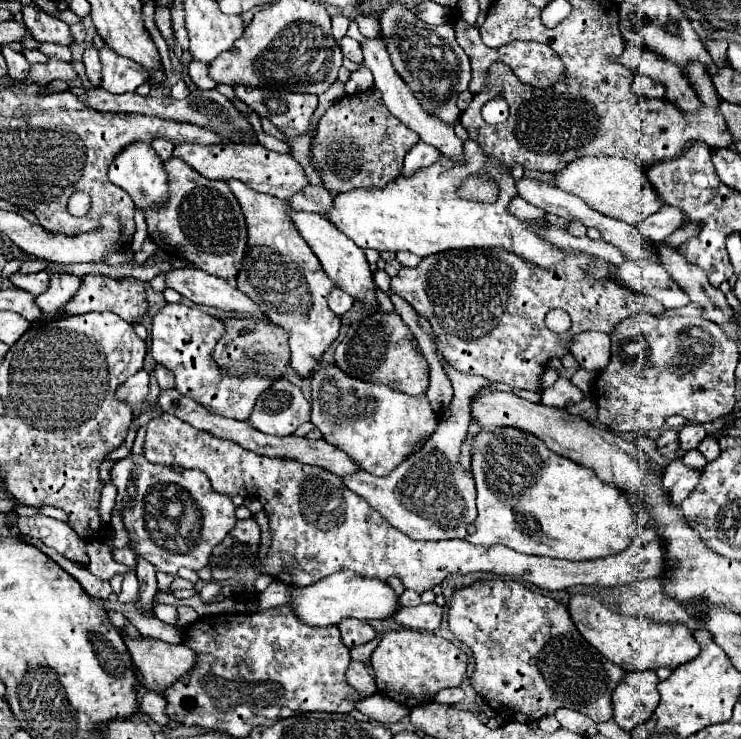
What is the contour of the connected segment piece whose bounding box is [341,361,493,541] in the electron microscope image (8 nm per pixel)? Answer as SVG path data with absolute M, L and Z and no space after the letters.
M447 361L441 363L447 377L453 383L455 397L441 417L435 433L429 437L421 451L413 453L403 461L389 477L375 477L365 471L353 473L353 477L341 477L347 489L365 499L375 511L379 511L393 527L401 533L419 541L439 541L439 539L465 539L467 525L475 521L475 481L459 465L461 443L467 437L469 427L469 403L477 389L492 384L477 375L467 375L455 371Z

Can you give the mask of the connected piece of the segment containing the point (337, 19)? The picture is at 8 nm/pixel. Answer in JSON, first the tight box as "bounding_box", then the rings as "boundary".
{"bounding_box":[333,15,351,41],"boundary":[[[335,15],[335,17],[333,17],[333,37],[335,37],[337,41],[347,35],[349,23],[351,23],[351,19],[345,17],[345,15]]]}

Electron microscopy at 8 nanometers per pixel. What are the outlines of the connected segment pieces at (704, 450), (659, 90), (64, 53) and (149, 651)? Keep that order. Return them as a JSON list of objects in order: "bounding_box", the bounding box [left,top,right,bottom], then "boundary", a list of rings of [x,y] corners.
[{"bounding_box":[697,437,721,461],"boundary":[[[705,437],[705,439],[701,441],[701,445],[697,447],[697,451],[699,451],[707,461],[713,461],[713,459],[721,453],[721,449],[719,449],[719,441],[713,439],[713,437]]]},{"bounding_box":[631,75,666,99],"boundary":[[[635,75],[631,89],[637,93],[638,97],[650,97],[653,99],[664,99],[666,89],[661,83],[655,83],[653,79],[645,77],[645,75]]]},{"bounding_box":[38,42,72,62],"boundary":[[[38,42],[38,48],[40,47],[41,52],[44,53],[47,57],[55,57],[67,62],[72,61],[71,49],[68,46]]]},{"bounding_box":[121,631,197,693],"boundary":[[[121,631],[121,635],[137,671],[143,675],[143,685],[147,689],[163,693],[171,683],[189,673],[195,665],[197,655],[187,645],[169,645],[147,637],[131,639],[125,635],[125,631]]]}]

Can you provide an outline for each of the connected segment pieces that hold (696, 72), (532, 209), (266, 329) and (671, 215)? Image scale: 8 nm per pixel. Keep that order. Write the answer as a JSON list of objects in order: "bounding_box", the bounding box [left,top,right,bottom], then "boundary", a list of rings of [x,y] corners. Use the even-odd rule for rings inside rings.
[{"bounding_box":[687,63,719,107],"boundary":[[[691,63],[687,65],[687,73],[689,73],[689,83],[693,85],[693,89],[699,93],[701,101],[705,107],[719,107],[719,101],[717,101],[717,93],[713,89],[713,81],[711,77],[707,75],[707,69],[705,65],[701,63]]]},{"bounding_box":[509,197,545,221],"boundary":[[[515,197],[515,201],[509,203],[509,211],[511,211],[515,217],[519,217],[519,219],[537,219],[537,221],[541,221],[543,215],[545,215],[545,211],[541,211],[539,207],[527,203],[527,201],[521,199],[521,197]]]},{"bounding_box":[213,319,291,379],"boundary":[[[227,319],[225,321],[225,333],[215,345],[213,351],[213,361],[221,365],[221,369],[227,375],[241,377],[245,373],[265,373],[265,377],[281,379],[287,373],[291,353],[289,353],[289,333],[281,329],[281,325],[273,325],[269,319],[259,319],[257,321],[257,331],[241,319]],[[257,349],[257,353],[253,353]]]},{"bounding_box":[637,207,685,243],"boundary":[[[661,207],[659,213],[653,213],[653,215],[647,217],[645,221],[641,221],[641,225],[637,225],[637,227],[639,227],[639,231],[641,231],[647,239],[659,243],[659,241],[663,241],[667,235],[671,235],[675,229],[679,229],[683,223],[685,223],[685,219],[683,219],[683,213],[681,213],[679,209]]]}]

